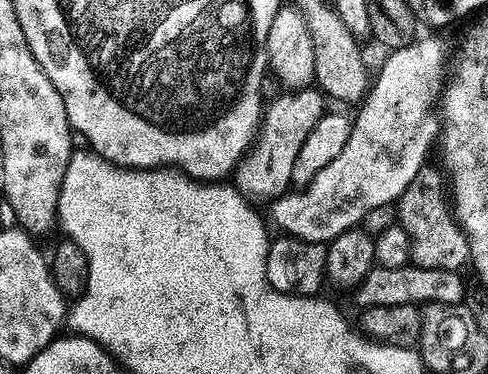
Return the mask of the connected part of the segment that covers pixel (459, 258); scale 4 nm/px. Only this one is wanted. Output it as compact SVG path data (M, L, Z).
M426 164L419 172L415 172L415 180L407 184L407 188L395 203L397 222L411 240L409 261L412 265L460 271L461 265L470 261L469 240L447 201L446 179L438 167L437 170L432 164Z

